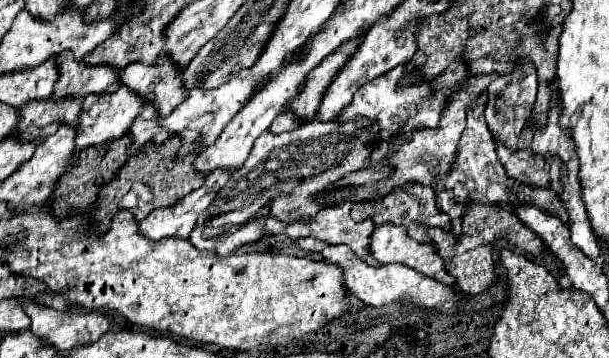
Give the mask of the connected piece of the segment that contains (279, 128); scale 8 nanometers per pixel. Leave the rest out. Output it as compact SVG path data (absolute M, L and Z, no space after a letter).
M284 110L284 112L280 112L274 118L274 122L270 126L270 132L276 132L276 134L280 134L280 132L292 132L294 128L298 128L302 124L306 124L306 118L300 118L298 114L292 114L292 110Z

